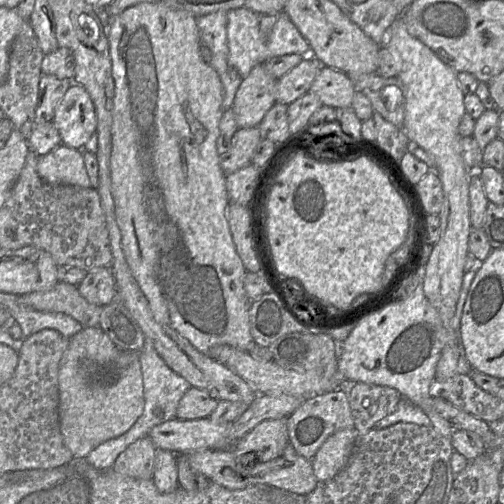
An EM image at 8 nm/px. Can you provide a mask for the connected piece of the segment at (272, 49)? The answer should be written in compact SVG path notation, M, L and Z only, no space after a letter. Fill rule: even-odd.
M243 7L227 12L228 64L239 73L242 79L246 78L256 65L264 64L273 57L287 54L300 54L302 56L310 54L309 43L285 11L277 14L277 22L268 35L264 35L260 31L261 16Z

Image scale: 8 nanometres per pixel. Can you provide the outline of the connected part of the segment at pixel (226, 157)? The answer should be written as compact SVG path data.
M258 127L239 128L232 137L229 150L220 155L220 164L225 175L250 164L255 149L261 140Z

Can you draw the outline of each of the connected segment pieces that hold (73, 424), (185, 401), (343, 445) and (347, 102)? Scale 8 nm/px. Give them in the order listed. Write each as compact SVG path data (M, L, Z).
M84 327L68 340L59 367L61 433L75 458L86 457L101 443L127 432L144 410L139 352L117 347L99 327Z
M191 386L178 403L175 418L193 420L207 418L215 410L219 401L200 388Z
M355 428L339 430L326 439L312 461L319 484L333 479L348 463L359 433Z
M321 65L310 92L319 97L322 104L333 108L352 107L356 87L346 73Z

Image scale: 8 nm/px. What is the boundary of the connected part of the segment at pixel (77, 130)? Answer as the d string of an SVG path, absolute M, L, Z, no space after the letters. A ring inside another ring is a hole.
M75 82L57 104L52 120L62 144L82 150L97 129L95 106L86 89Z

